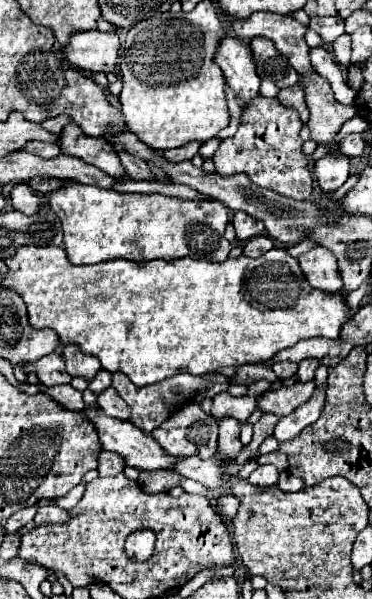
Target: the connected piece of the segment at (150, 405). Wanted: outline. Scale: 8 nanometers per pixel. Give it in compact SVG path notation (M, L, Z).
M112 373L112 387L118 391L118 395L130 405L132 409L132 423L136 427L142 427L142 431L146 431L146 435L150 435L162 421L166 421L178 407L184 407L184 403L190 403L194 399L194 395L204 387L208 385L210 381L216 381L216 383L222 383L226 381L224 375L216 375L216 377L210 377L210 379L204 379L204 377L194 377L190 373L180 373L180 375L174 375L162 383L154 383L154 385L146 385L146 387L136 387L126 375L122 373Z

